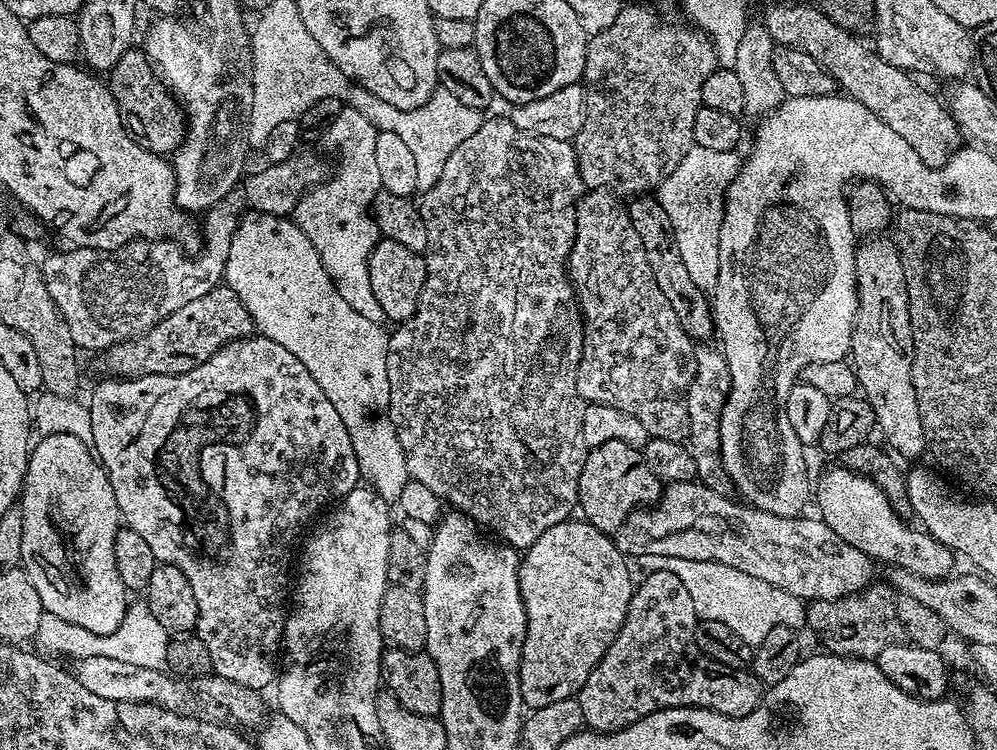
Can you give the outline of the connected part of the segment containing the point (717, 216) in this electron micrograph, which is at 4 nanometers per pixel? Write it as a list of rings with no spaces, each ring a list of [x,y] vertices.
[[[693,147],[678,162],[674,174],[661,180],[658,185],[658,199],[662,210],[670,217],[670,226],[674,226],[674,238],[678,242],[678,254],[682,254],[682,262],[686,265],[686,271],[694,286],[698,286],[704,293],[712,294],[716,291],[718,282],[718,238],[722,230],[722,218],[724,217],[724,199],[728,197],[728,188],[732,180],[740,172],[742,156],[739,151],[723,152],[722,150],[706,150]]]

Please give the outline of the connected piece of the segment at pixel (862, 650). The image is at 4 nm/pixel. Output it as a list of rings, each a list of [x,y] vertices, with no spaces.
[[[879,582],[837,600],[817,600],[809,603],[807,608],[809,626],[834,656],[875,661],[882,650],[905,639],[902,622],[898,622],[893,589],[888,586],[883,588]]]

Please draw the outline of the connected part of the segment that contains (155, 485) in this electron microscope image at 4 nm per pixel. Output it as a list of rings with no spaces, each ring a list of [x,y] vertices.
[[[259,334],[222,346],[222,350],[206,358],[202,366],[194,366],[194,370],[186,374],[143,376],[133,380],[104,378],[93,390],[92,401],[87,401],[86,407],[92,427],[90,444],[104,473],[110,478],[123,523],[149,544],[159,563],[178,566],[182,574],[186,574],[190,586],[194,586],[194,598],[198,601],[194,632],[202,638],[202,642],[206,642],[206,650],[210,650],[212,672],[222,678],[230,678],[230,682],[238,682],[238,686],[267,689],[267,684],[269,687],[278,676],[278,657],[282,652],[286,619],[284,603],[290,600],[288,567],[292,564],[292,551],[298,548],[300,531],[311,516],[318,515],[328,503],[331,505],[347,496],[361,483],[358,458],[354,454],[350,434],[346,434],[346,426],[342,426],[342,418],[338,418],[338,410],[334,410],[330,398],[322,394],[322,386],[310,378],[310,370],[306,370],[306,366],[302,366],[302,362],[298,362],[286,346],[278,346],[278,342]]]

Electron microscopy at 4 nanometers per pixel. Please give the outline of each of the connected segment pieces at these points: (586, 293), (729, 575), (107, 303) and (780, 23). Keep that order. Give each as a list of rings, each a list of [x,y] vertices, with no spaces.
[[[592,190],[577,203],[576,206],[576,236],[572,239],[572,248],[566,257],[566,271],[568,279],[574,285],[575,295],[578,297],[578,311],[584,326],[584,349],[581,352],[580,365],[577,366],[577,382],[580,399],[585,402],[599,402],[613,404],[621,408],[626,414],[632,414],[646,426],[649,437],[657,436],[667,440],[683,441],[688,436],[687,390],[693,376],[693,349],[694,341],[688,331],[681,326],[674,310],[666,302],[666,294],[662,294],[662,286],[654,282],[654,274],[650,270],[650,262],[646,262],[646,250],[642,250],[642,238],[638,238],[638,230],[630,222],[626,204],[615,192],[607,190]]]
[[[646,554],[639,557],[638,564],[644,567],[645,573],[669,572],[682,578],[682,586],[686,586],[690,598],[694,601],[694,610],[700,620],[723,622],[730,626],[738,638],[745,640],[749,646],[755,645],[774,626],[788,624],[791,621],[792,607],[798,604],[796,597],[787,596],[780,589],[762,582],[762,578],[750,578],[742,570],[734,570],[734,566],[722,566],[718,562],[702,562],[686,558],[670,558]]]
[[[217,206],[209,208],[206,215],[203,217],[204,228],[202,224],[202,236],[208,239],[208,244],[212,249],[209,252],[200,252],[197,256],[188,257],[187,251],[182,250],[181,245],[167,240],[133,240],[132,243],[122,246],[113,252],[103,252],[97,248],[77,248],[73,247],[72,252],[60,252],[57,256],[52,256],[48,261],[43,261],[42,271],[44,273],[44,281],[46,282],[46,290],[50,292],[50,298],[57,311],[60,312],[60,317],[64,319],[64,325],[70,330],[70,338],[74,338],[77,349],[97,348],[103,350],[114,346],[123,340],[135,340],[137,336],[143,332],[149,332],[158,322],[162,322],[162,318],[166,318],[170,314],[174,314],[174,310],[178,310],[178,306],[186,306],[186,302],[190,302],[194,298],[202,298],[202,294],[209,292],[211,288],[217,287],[224,280],[224,267],[228,261],[228,255],[234,243],[232,235],[236,232],[236,212],[232,208],[224,208],[225,206]]]
[[[776,4],[768,13],[762,17],[762,23],[768,28],[769,33],[780,46],[789,48],[801,48],[814,62],[818,62],[836,79],[837,85],[852,99],[857,100],[870,114],[882,118],[894,134],[899,134],[901,138],[906,138],[910,145],[910,150],[922,158],[922,162],[931,168],[943,168],[944,163],[951,157],[954,149],[961,143],[962,132],[953,120],[953,116],[943,103],[936,101],[916,79],[913,78],[905,69],[898,66],[890,66],[876,53],[875,47],[866,45],[860,41],[861,37],[855,32],[849,32],[835,19],[831,20],[824,12],[819,12],[816,8],[811,8],[808,4]]]

